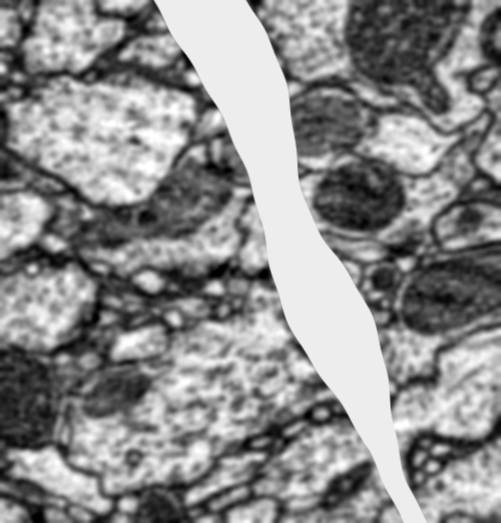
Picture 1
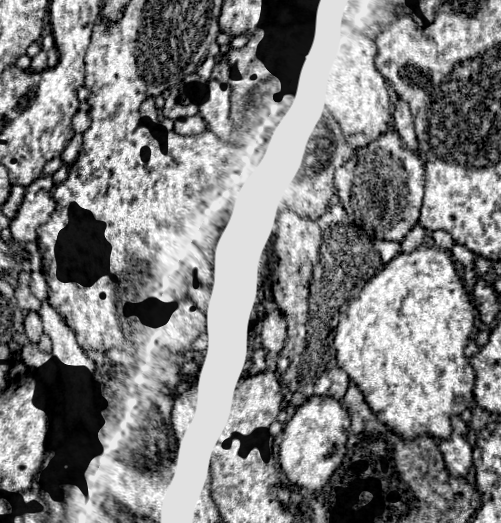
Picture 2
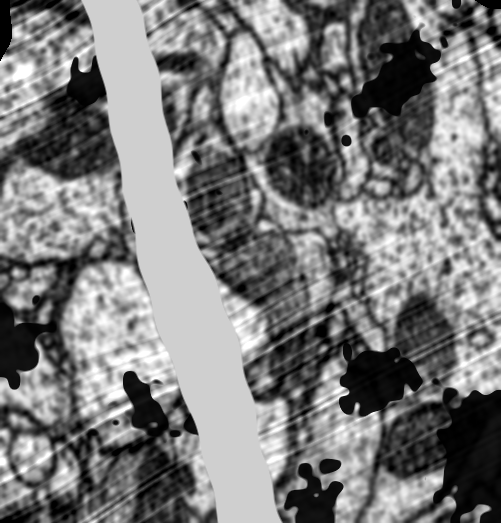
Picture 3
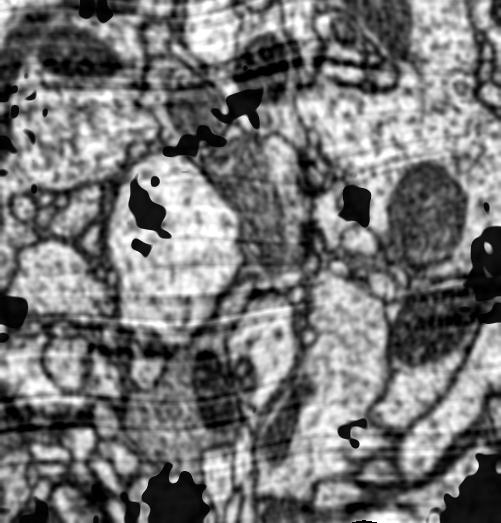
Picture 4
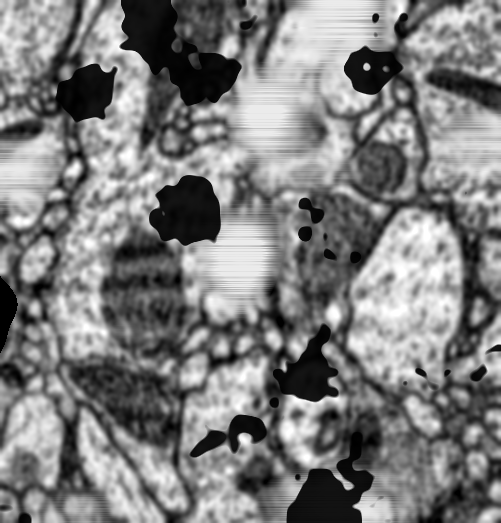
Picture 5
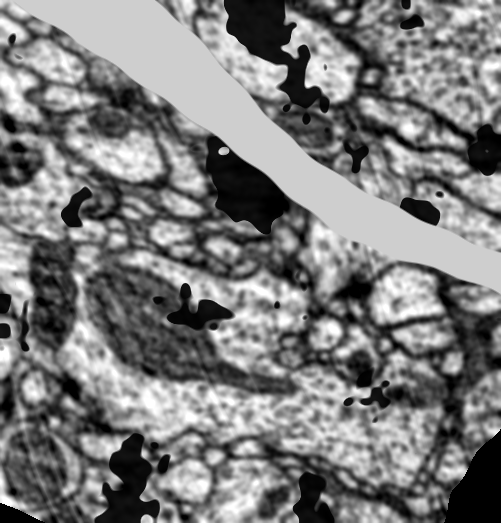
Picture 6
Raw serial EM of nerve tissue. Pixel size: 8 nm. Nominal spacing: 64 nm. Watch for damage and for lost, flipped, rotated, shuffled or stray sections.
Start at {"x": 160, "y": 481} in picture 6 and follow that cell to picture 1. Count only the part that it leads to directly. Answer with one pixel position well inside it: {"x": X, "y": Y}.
{"x": 255, "y": 516}

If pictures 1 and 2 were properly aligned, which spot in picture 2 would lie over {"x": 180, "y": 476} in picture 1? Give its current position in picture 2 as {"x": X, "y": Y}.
{"x": 48, "y": 235}

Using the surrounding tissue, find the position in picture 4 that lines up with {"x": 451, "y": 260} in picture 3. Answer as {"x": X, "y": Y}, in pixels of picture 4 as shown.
{"x": 449, "y": 140}

